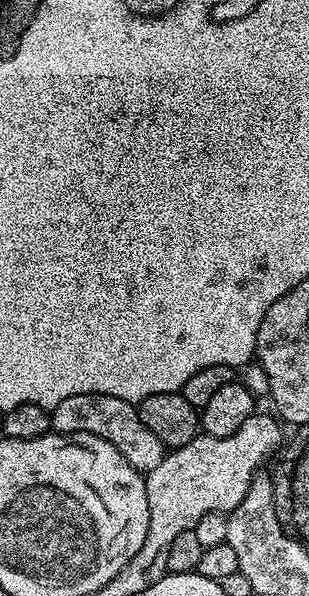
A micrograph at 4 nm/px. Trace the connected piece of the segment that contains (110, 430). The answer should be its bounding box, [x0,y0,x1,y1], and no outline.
[49,393,167,475]

